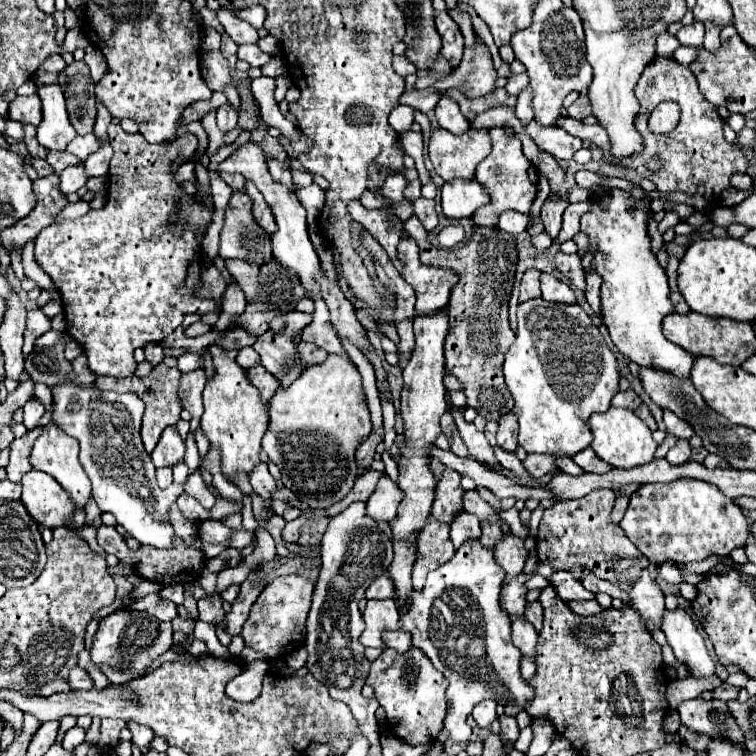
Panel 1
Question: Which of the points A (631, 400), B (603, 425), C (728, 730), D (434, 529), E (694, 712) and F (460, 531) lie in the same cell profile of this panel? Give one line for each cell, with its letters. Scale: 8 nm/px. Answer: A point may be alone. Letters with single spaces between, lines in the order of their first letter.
A
B
C E
D
F

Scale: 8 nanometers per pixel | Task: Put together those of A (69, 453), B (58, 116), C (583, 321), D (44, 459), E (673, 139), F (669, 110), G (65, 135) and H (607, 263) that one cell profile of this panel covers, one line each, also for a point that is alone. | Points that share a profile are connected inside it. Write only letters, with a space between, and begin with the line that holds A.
A D
B G
C
E
F
H

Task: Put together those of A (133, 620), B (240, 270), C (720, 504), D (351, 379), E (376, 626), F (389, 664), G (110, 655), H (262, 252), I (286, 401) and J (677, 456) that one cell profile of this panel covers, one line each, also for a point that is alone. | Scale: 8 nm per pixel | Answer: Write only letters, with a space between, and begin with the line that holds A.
A G
B
C
D I
E
F
H
J

